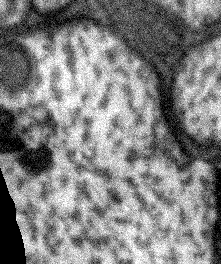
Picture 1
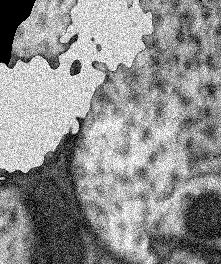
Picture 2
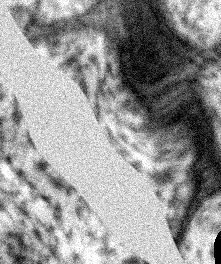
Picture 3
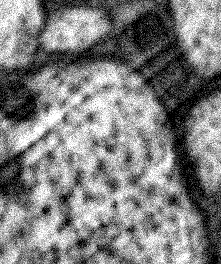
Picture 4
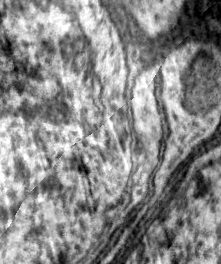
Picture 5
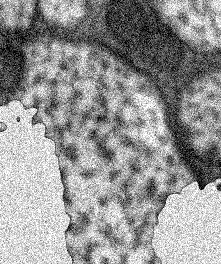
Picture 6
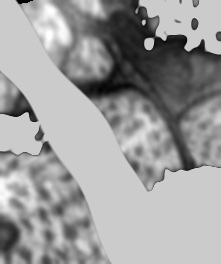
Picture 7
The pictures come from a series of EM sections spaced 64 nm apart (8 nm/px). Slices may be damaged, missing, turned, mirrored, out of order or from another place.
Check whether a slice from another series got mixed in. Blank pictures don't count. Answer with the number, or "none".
5

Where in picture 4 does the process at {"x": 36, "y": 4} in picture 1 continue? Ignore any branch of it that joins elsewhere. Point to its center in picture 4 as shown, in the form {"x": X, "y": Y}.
{"x": 71, "y": 31}

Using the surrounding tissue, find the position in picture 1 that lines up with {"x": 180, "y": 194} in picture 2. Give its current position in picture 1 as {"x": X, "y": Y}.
{"x": 43, "y": 79}

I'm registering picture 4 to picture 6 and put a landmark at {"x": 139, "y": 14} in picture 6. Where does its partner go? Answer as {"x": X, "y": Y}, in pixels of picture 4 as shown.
{"x": 165, "y": 37}

